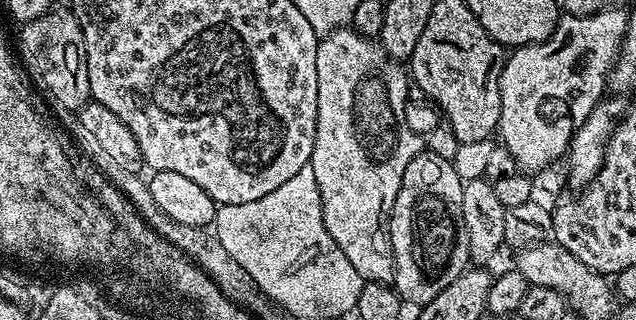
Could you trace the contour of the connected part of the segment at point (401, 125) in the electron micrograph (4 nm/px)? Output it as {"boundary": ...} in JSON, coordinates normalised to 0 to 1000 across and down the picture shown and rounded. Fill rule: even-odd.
{"boundary":[[[546,81],[530,88],[527,100],[516,113],[505,116],[497,156],[497,319],[500,322],[500,366],[497,369],[497,444],[487,484],[486,522],[491,544],[497,544],[497,581],[503,594],[506,622],[506,653],[509,656],[509,700],[516,731],[522,731],[522,756],[541,781],[541,806],[553,819],[553,834],[560,841],[560,856],[569,863],[571,878],[590,875],[599,888],[613,888],[619,872],[619,797],[616,794],[616,756],[613,753],[613,706],[610,678],[616,644],[623,631],[623,606],[629,594],[629,569],[635,556],[635,531],[648,494],[654,494],[660,472],[660,425],[651,416],[651,400],[645,391],[645,375],[638,366],[638,322],[645,313],[645,275],[648,288],[648,253],[640,216],[627,191],[616,184],[599,134],[590,131],[583,116],[568,113],[557,97],[555,84]]]}

